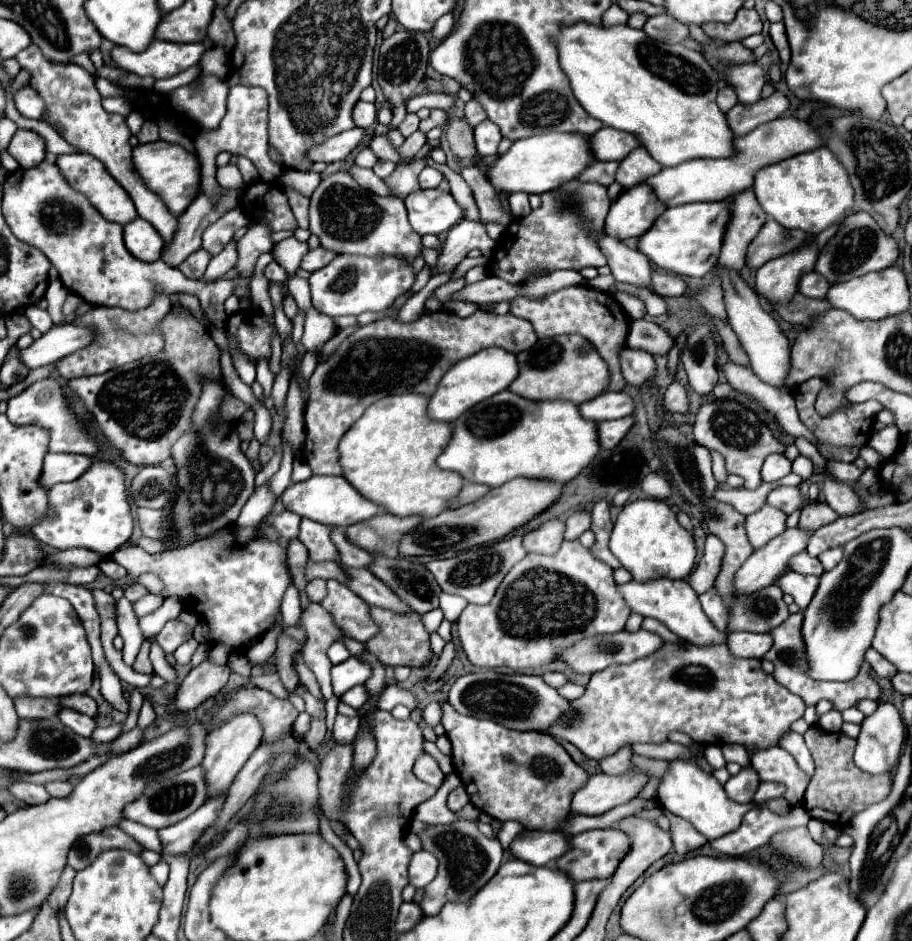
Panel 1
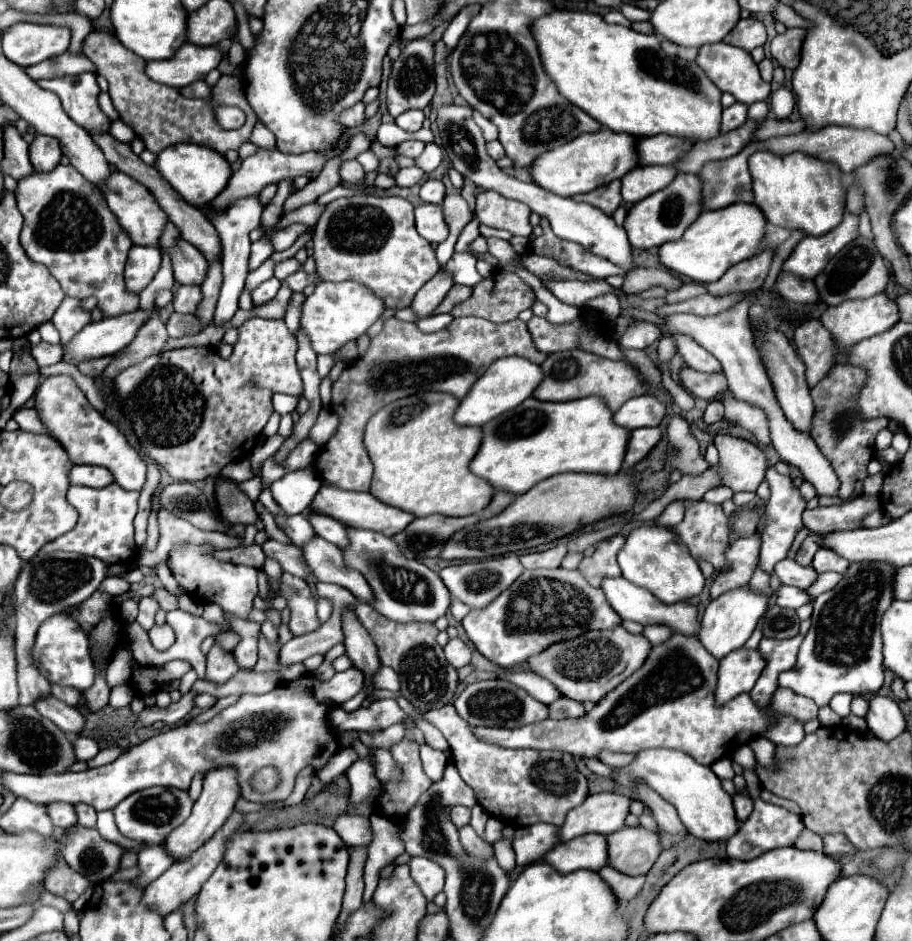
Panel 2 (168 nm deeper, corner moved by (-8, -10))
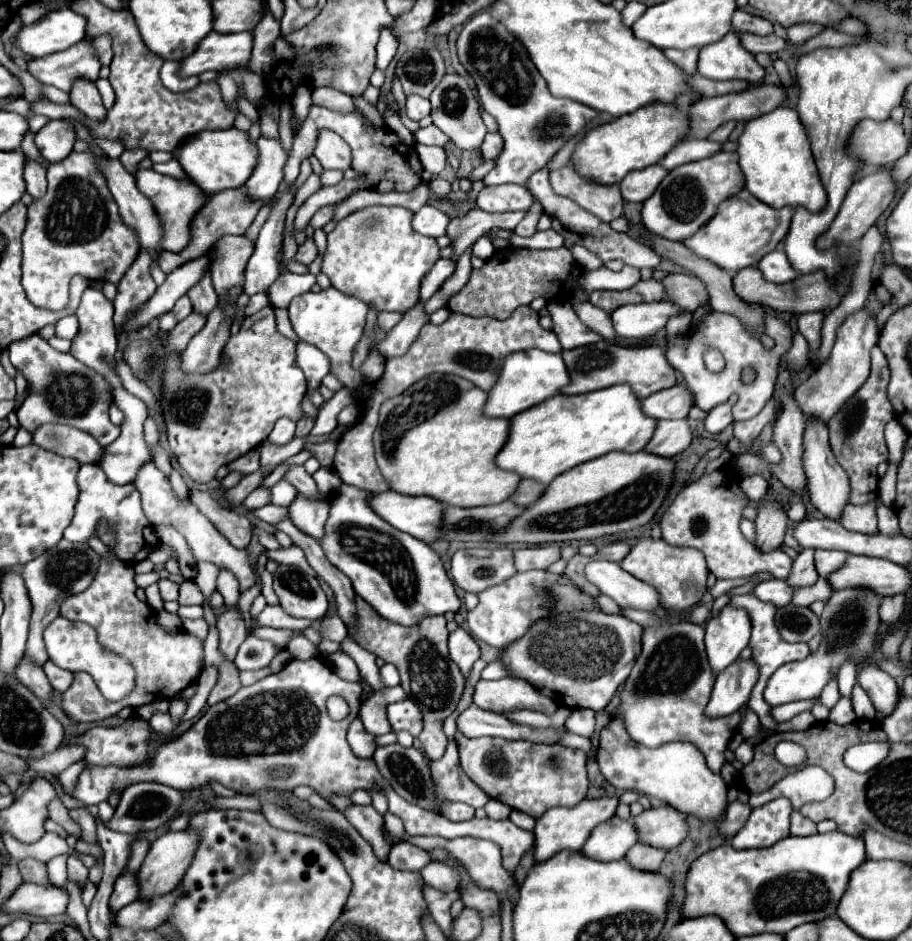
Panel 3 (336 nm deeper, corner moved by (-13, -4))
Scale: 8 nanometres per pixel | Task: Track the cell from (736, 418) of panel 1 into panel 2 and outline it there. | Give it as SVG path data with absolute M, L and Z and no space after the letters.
M717 434L715 436L715 446L719 450L719 462L717 462L717 466L713 466L711 470L707 470L703 476L693 476L693 478L691 476L683 476L677 484L669 486L667 492L665 492L665 496L659 500L659 504L663 502L663 508L669 502L679 500L679 498L681 500L701 500L707 490L717 488L717 486L727 486L733 492L741 492L741 490L755 492L759 488L759 484L765 480L765 472L769 468L769 460L767 460L765 452L757 444L753 444L753 442L745 440L745 438L731 436L731 434Z

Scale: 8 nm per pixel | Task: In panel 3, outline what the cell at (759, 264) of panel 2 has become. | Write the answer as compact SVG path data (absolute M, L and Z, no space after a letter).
M670 274L662 280L662 284L668 292L668 296L664 296L664 302L672 302L680 308L696 310L708 300L704 282L692 274Z

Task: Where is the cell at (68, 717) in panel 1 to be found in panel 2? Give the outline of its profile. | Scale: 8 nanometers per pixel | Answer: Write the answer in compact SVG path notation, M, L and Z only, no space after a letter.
M55 696L41 698L35 704L35 708L39 710L39 714L43 714L45 718L49 718L53 724L57 724L65 734L79 734L85 728L83 714L79 710L63 704Z

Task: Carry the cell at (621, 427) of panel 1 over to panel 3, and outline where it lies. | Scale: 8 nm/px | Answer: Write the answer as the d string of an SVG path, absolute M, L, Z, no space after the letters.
M660 420L654 438L644 450L670 458L684 452L692 444L692 438L694 434L686 420Z

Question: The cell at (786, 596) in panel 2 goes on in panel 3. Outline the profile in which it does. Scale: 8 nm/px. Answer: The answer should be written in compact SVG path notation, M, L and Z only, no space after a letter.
M772 578L772 580L768 580L768 582L756 584L756 586L752 588L752 594L754 594L758 600L762 600L762 602L770 602L770 604L774 604L774 606L780 608L780 606L790 604L792 594L794 594L794 588L790 588L786 580L776 580L776 578Z

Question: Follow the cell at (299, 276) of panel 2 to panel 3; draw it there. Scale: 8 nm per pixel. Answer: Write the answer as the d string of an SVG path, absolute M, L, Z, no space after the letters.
M282 274L270 288L268 288L268 300L272 308L288 308L290 300L296 296L302 296L304 292L310 292L310 288L316 284L316 278L312 274L300 276L300 274Z

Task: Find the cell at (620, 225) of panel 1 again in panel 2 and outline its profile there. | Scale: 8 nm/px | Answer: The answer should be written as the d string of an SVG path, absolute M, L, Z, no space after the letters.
M679 172L667 188L651 194L651 198L635 202L629 208L625 222L623 222L631 246L647 250L647 248L657 248L669 240L681 238L685 228L703 212L701 210L701 186L699 184L701 184L699 176Z

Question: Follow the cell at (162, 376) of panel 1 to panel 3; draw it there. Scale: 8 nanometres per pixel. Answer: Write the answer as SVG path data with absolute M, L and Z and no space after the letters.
M270 306L256 312L256 316L246 318L238 334L230 336L224 352L228 354L228 362L220 362L216 372L204 376L184 374L180 370L180 356L168 356L162 364L164 372L160 406L168 428L168 444L180 466L198 484L214 480L220 466L260 446L260 442L264 442L272 432L278 418L290 418L292 422L298 422L304 416L302 398L306 394L306 378L296 362L296 344L276 330L276 318Z

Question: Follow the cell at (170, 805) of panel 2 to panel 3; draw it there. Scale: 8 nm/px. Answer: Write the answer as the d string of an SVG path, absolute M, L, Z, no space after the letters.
M138 782L132 784L124 790L122 800L112 816L112 820L106 822L106 828L112 828L114 832L124 832L124 834L140 834L140 832L160 832L176 814L182 802L182 794L170 786L156 784L156 782Z

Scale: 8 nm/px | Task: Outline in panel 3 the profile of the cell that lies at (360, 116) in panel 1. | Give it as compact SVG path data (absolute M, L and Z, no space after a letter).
M314 88L312 104L326 106L330 110L340 110L340 112L356 110L356 106L354 106L354 102L352 102L352 98L348 94L332 90L332 88Z

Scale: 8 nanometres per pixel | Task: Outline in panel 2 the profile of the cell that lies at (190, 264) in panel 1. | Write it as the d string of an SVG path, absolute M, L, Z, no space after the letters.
M181 286L179 292L175 294L173 306L175 306L175 312L189 314L189 312L197 310L197 306L199 306L201 300L203 300L201 286Z

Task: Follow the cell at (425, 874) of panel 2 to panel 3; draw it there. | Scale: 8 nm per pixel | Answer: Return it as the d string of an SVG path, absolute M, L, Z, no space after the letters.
M400 842L394 844L390 848L388 854L388 864L396 870L410 870L410 872L418 872L422 870L426 864L430 862L430 854L414 844L408 842Z

